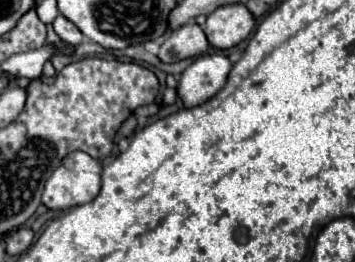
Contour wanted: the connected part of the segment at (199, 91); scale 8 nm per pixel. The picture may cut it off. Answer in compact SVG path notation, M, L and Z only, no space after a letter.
M219 54L199 56L179 78L177 96L183 102L183 108L193 108L205 104L213 94L217 94L231 70L231 62Z

